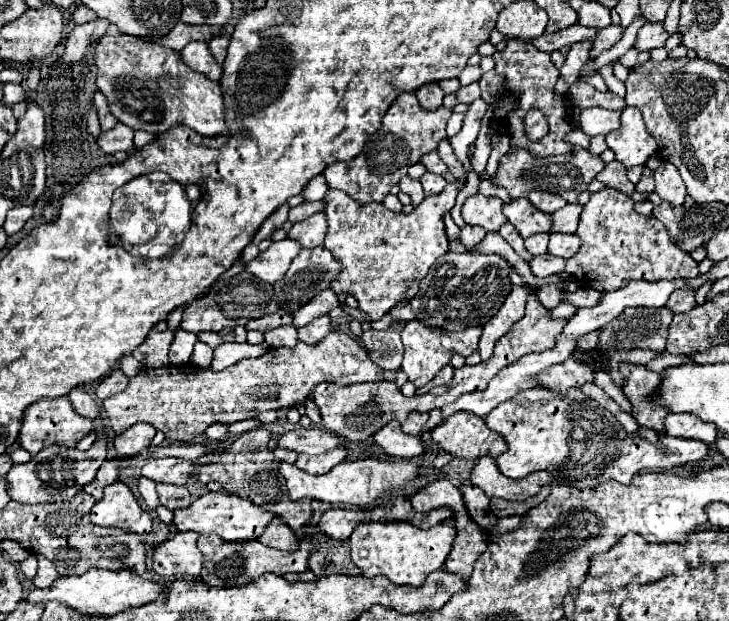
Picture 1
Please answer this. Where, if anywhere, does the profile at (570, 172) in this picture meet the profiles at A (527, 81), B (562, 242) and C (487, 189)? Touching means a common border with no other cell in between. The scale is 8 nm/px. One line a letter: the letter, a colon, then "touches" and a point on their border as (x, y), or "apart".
A: touches (541, 155)
B: apart
C: touches (503, 187)

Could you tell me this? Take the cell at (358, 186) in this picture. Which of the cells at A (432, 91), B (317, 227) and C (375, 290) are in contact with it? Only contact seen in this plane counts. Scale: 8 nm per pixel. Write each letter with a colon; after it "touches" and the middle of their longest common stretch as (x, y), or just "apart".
A: touches (422, 106)
B: apart
C: touches (353, 198)

